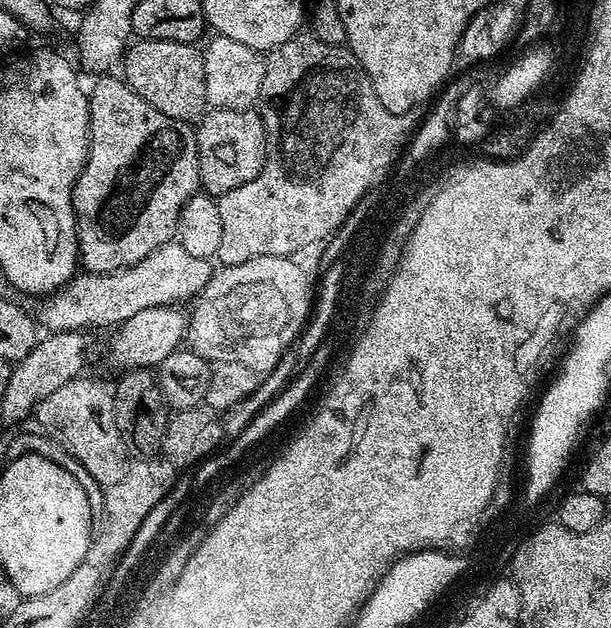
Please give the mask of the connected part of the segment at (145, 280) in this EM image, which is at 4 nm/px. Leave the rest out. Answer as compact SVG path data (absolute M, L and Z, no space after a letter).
M173 241L154 249L154 253L138 261L138 265L123 267L109 275L77 274L59 291L39 300L40 308L34 311L34 318L48 333L84 331L88 327L112 329L134 317L134 313L142 313L142 309L184 305L195 300L210 281L214 273L212 266L209 260L194 257L187 249L182 249L178 241Z

